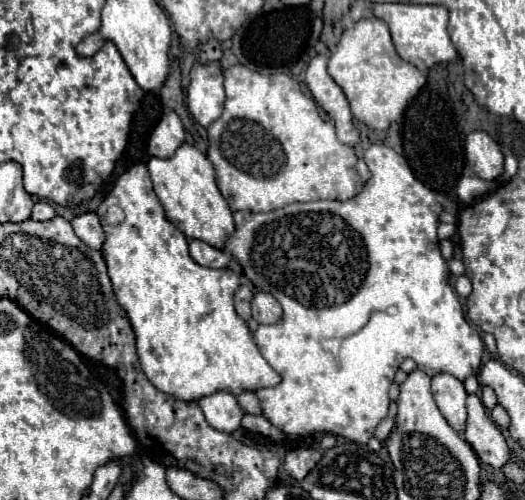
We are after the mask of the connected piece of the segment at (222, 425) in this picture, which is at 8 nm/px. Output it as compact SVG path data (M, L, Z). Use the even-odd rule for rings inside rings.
M218 391L214 395L202 397L200 409L204 411L208 423L222 433L234 433L240 427L242 411L238 399L232 393Z

